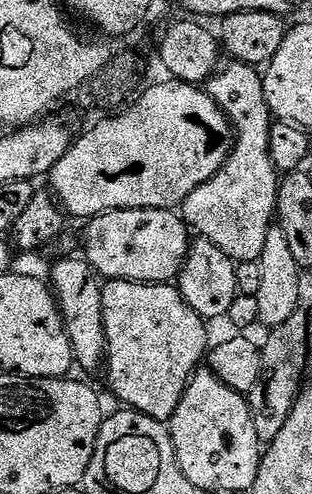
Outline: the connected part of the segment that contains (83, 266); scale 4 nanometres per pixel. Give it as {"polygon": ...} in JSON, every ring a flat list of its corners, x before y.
{"polygon":[[86,258,59,259,51,267,49,286,55,292,59,312,67,325,71,352,75,354,74,366,83,371,95,371,104,366,107,358,107,338,103,320,103,288,100,276,91,268]]}

